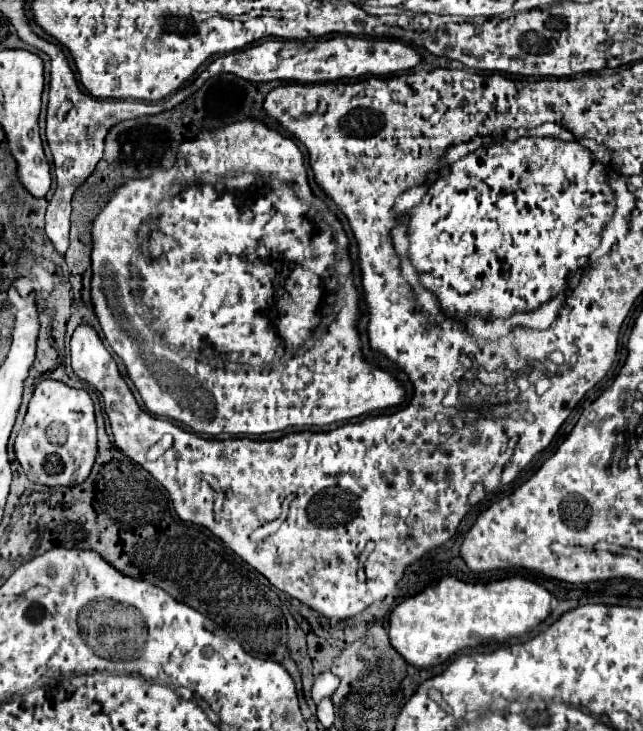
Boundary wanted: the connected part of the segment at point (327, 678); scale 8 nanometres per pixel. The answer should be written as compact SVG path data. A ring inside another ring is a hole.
M323 672L315 678L315 684L313 684L313 690L311 690L311 696L315 700L315 704L319 704L323 698L329 698L335 688L339 686L339 678L333 674L333 672Z

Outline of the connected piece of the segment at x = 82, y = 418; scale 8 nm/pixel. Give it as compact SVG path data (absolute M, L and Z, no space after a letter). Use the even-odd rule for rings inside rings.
M59 380L39 382L29 400L25 422L13 448L25 476L31 482L45 486L81 484L89 476L97 454L97 426L89 394Z

